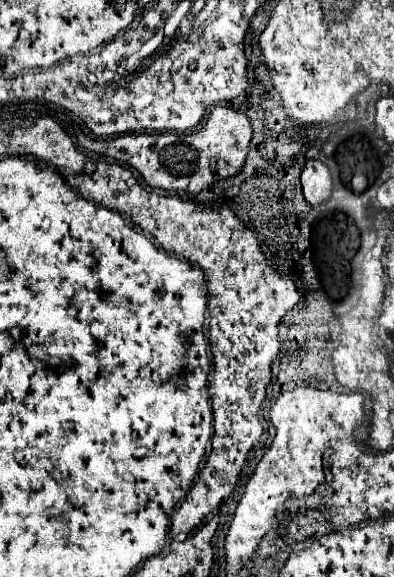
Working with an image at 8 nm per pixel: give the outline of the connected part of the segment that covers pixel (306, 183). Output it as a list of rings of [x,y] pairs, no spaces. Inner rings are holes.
[[[307,160],[301,172],[301,186],[307,202],[311,206],[317,206],[325,202],[331,194],[331,174],[329,168],[321,160]]]

